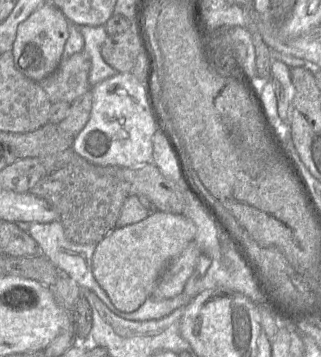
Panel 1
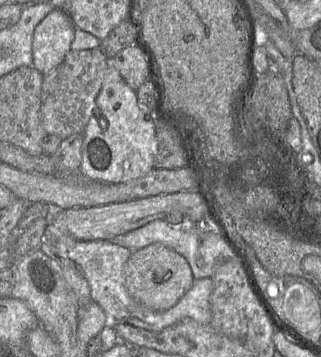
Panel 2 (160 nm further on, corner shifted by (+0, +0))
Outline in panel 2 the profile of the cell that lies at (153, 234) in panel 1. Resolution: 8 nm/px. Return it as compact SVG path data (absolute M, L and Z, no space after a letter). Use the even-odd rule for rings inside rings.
M159 243L133 251L125 266L124 277L131 297L156 311L163 311L175 305L195 282L187 260L175 250Z

